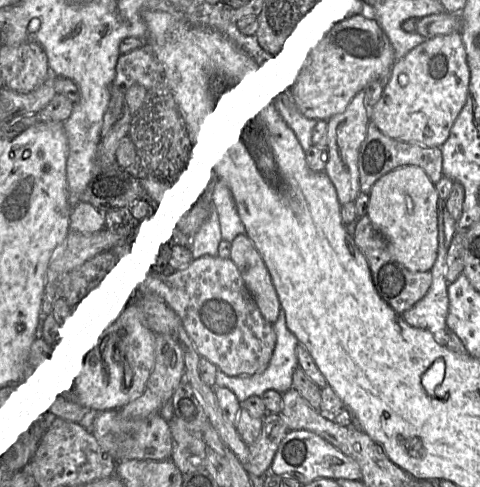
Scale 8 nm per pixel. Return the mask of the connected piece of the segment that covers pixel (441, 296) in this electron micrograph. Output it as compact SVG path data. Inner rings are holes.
M444 200L438 201L438 253L431 268L432 283L426 295L402 314L406 323L412 327L430 331L435 341L446 346L446 318L448 315L449 297L446 280L446 258L448 248L445 246L443 212Z

